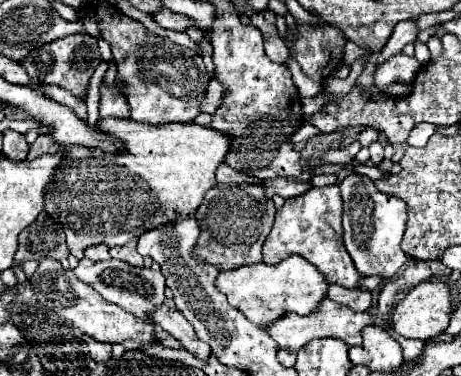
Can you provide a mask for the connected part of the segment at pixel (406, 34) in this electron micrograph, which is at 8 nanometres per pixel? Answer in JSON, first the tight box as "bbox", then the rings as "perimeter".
{"bbox":[378,19,418,63],"perimeter":[[[414,19],[400,21],[400,23],[394,27],[392,37],[388,39],[388,43],[384,45],[384,49],[380,51],[380,59],[378,59],[378,63],[388,61],[392,55],[402,53],[402,47],[404,47],[406,43],[414,43],[414,41],[416,41],[416,37],[418,37],[416,21],[414,21]]]}

